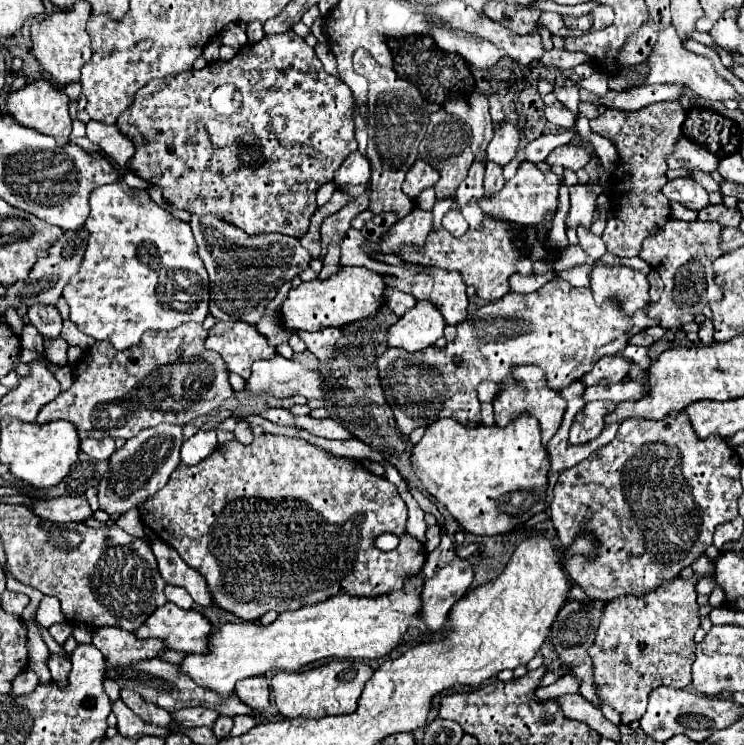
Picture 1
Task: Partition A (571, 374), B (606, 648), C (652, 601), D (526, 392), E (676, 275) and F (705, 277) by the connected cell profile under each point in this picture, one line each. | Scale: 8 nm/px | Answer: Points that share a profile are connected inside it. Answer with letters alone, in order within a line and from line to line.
A
B C
D
E F

